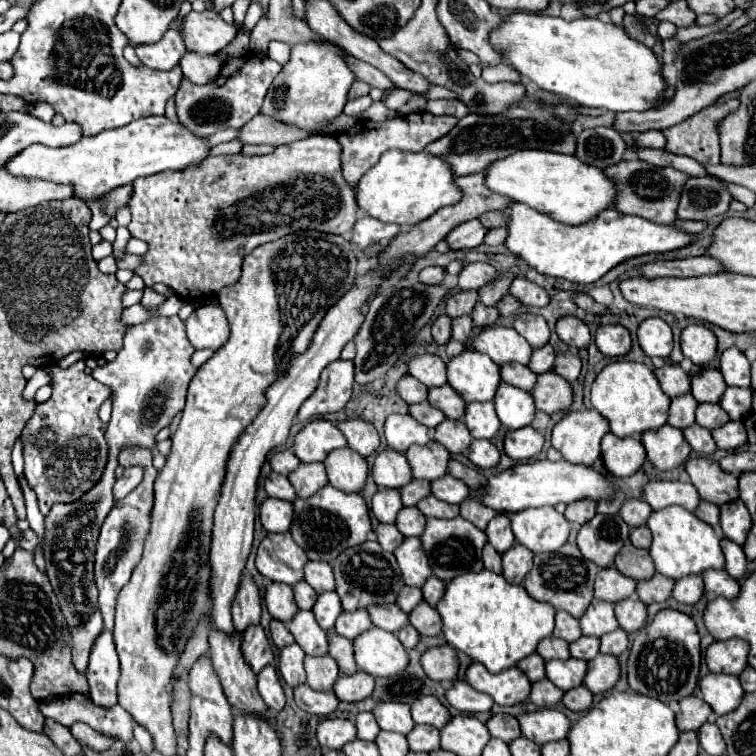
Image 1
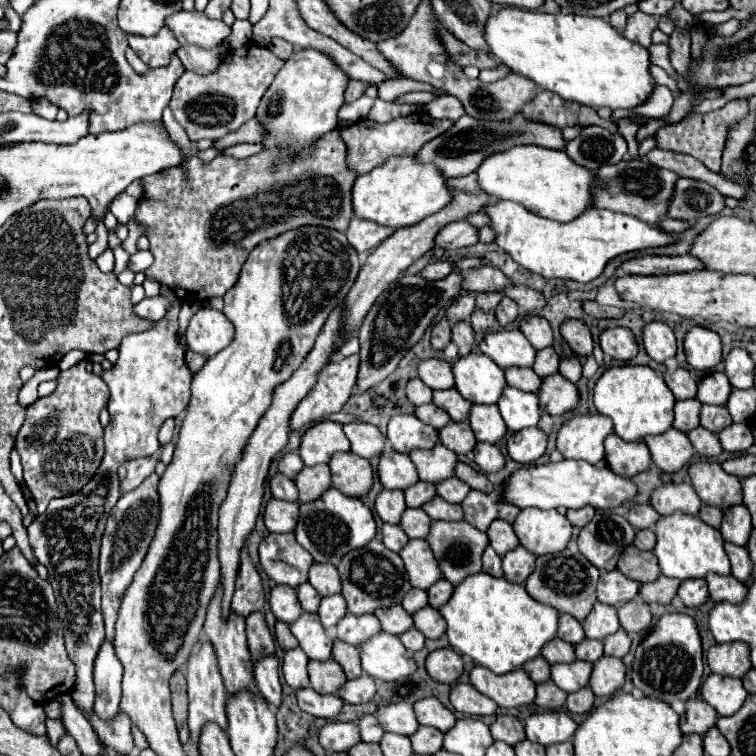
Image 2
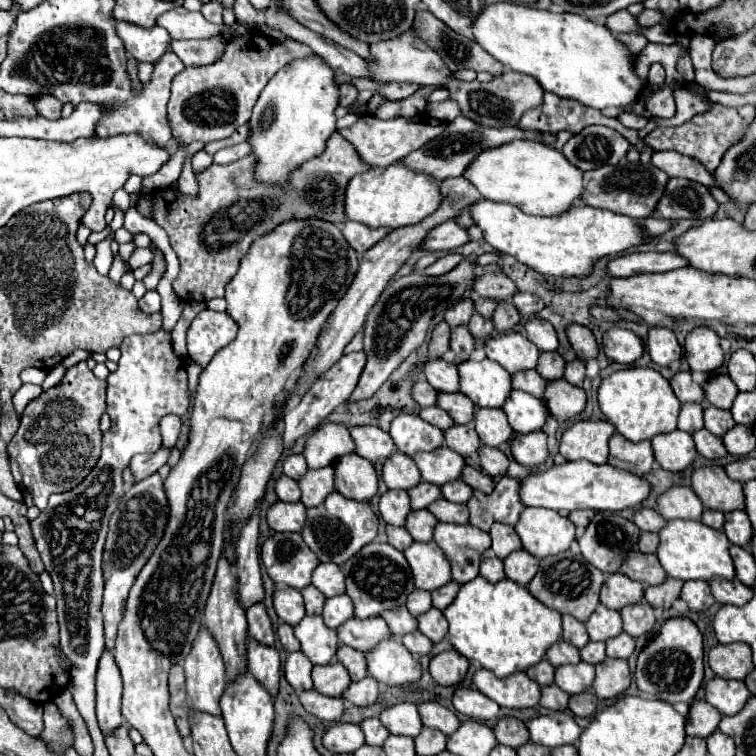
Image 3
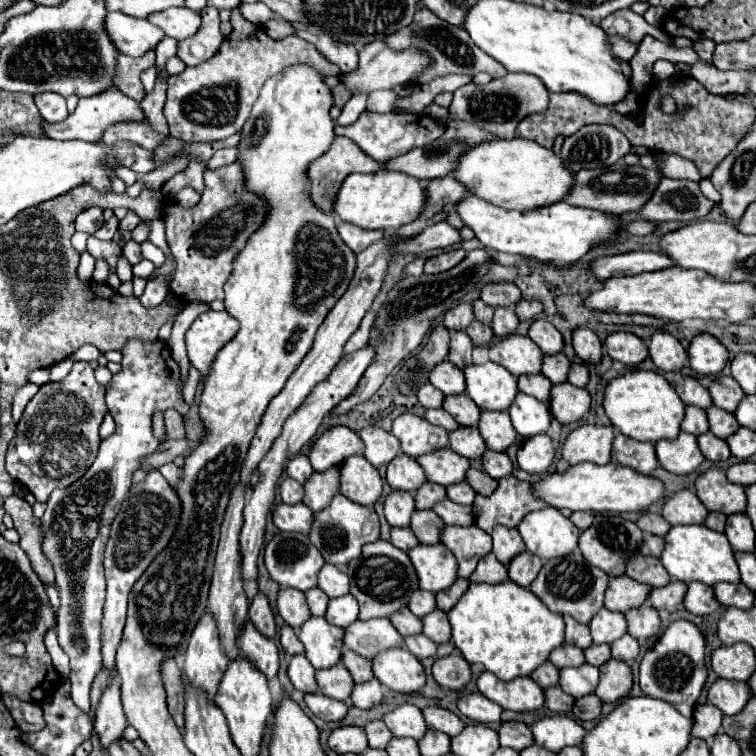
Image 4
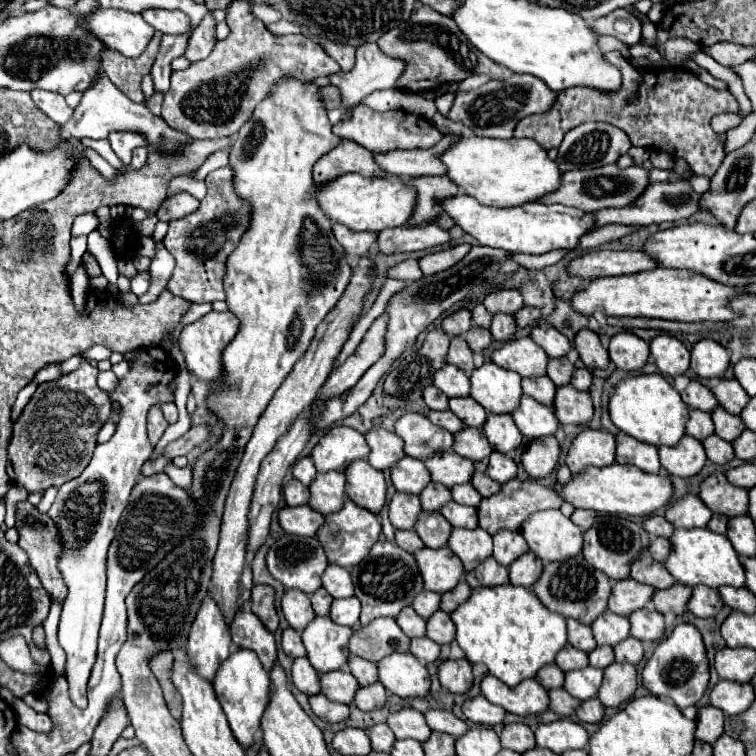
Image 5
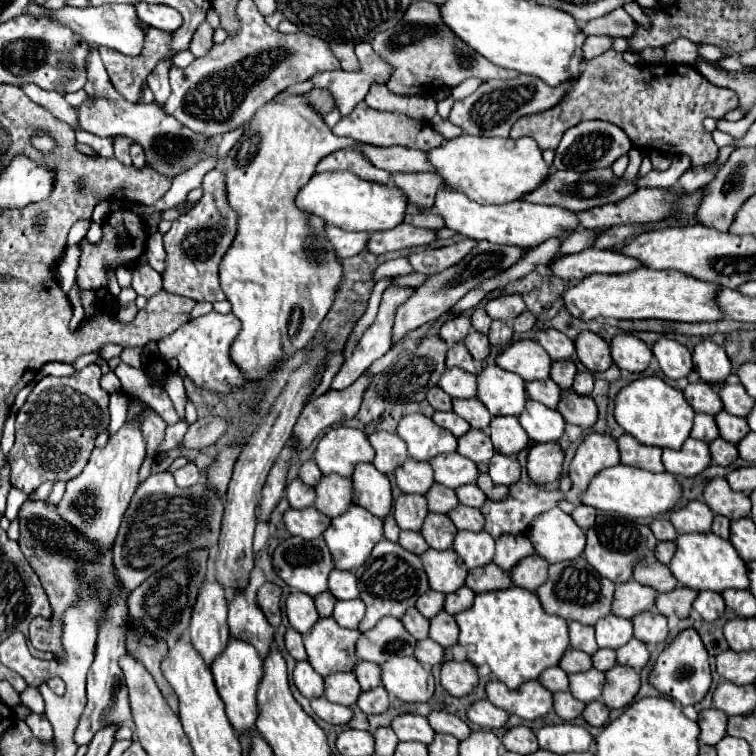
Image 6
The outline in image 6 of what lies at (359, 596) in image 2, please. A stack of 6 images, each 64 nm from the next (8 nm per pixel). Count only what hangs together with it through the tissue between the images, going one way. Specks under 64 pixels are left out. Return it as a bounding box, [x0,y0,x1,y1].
[356,540,430,632]

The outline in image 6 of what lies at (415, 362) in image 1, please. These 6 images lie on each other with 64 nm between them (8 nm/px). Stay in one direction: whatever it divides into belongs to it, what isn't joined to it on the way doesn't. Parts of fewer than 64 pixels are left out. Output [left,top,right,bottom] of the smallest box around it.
[438,368,476,398]

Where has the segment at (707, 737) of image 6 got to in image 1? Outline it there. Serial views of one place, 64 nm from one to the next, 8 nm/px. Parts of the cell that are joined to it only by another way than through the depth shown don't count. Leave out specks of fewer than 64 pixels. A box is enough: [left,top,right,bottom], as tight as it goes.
[676,696,712,732]

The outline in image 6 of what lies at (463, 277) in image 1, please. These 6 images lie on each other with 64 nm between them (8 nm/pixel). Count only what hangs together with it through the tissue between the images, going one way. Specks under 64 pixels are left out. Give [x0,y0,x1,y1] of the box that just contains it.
[484,294,526,324]

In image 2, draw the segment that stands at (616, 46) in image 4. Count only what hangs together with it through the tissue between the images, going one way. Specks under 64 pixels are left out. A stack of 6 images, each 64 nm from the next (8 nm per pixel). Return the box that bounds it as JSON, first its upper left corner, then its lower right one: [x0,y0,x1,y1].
[624,12,656,46]

